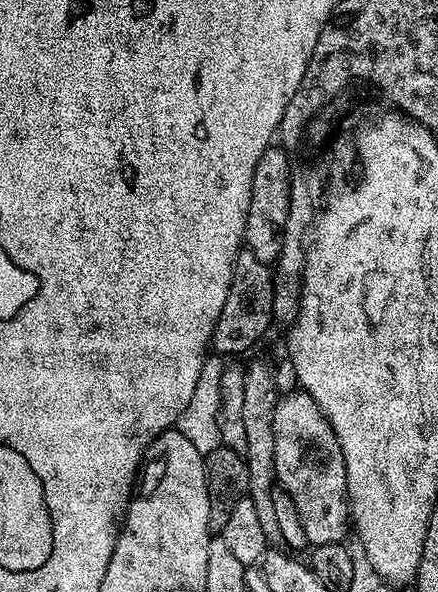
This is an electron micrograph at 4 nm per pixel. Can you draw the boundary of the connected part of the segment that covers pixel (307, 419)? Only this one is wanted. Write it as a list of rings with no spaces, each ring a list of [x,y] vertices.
[[[294,391],[280,399],[273,414],[275,478],[301,514],[308,545],[338,544],[349,532],[345,458],[333,426],[321,414],[317,402],[308,392]]]

